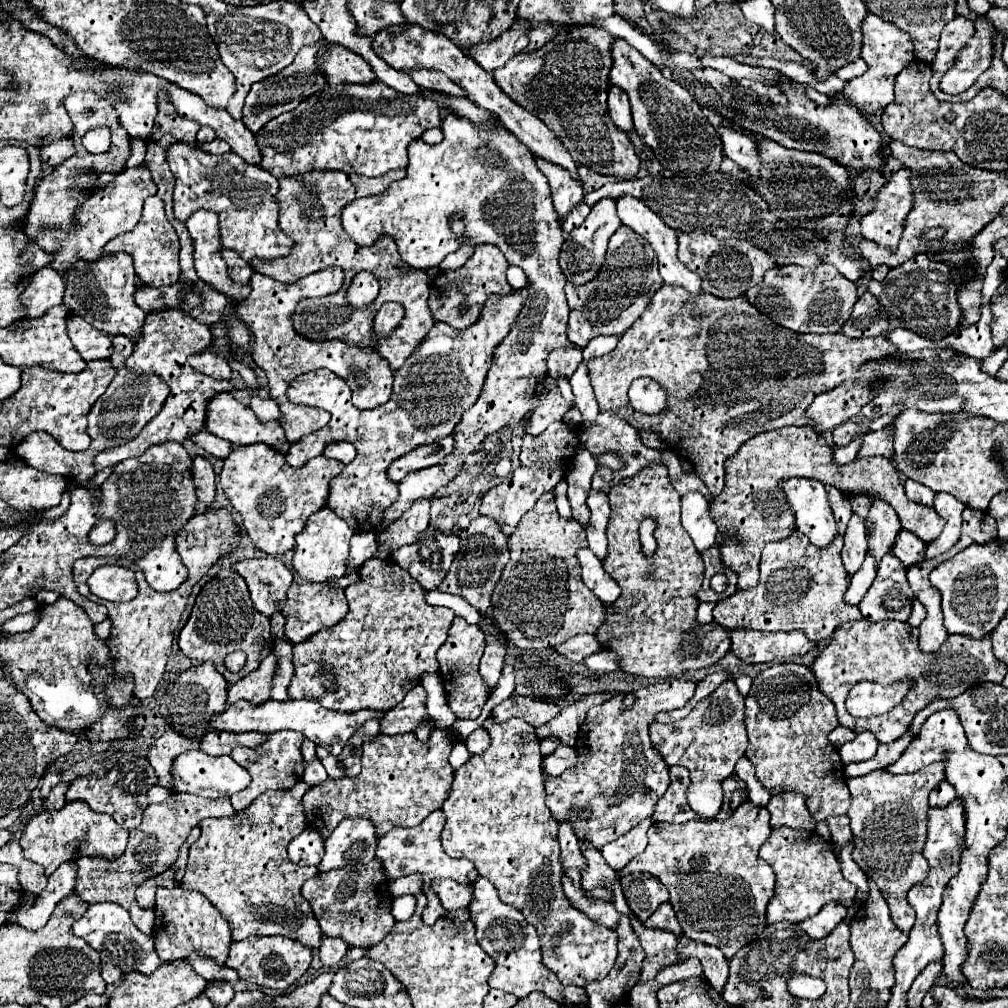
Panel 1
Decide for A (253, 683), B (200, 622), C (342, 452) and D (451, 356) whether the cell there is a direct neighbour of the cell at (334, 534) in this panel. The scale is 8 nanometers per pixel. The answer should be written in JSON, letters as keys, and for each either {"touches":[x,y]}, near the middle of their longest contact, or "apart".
{"A":"apart","B":"apart","C":"apart","D":{"touches":[341,518]}}

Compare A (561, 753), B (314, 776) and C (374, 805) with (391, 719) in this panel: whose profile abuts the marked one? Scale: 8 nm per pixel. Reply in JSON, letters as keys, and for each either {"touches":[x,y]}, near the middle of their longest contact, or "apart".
{"A":"apart","B":"apart","C":{"touches":[396,734]}}

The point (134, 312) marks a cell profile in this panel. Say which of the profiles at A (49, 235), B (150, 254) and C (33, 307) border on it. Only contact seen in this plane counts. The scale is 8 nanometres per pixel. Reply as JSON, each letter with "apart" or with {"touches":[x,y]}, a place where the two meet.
{"A":{"touches":[82,259]},"B":{"touches":[131,258]},"C":{"touches":[64,288]}}

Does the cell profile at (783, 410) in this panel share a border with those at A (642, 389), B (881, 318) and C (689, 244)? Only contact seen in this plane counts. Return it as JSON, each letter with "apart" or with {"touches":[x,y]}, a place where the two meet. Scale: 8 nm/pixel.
{"A":{"touches":[654,381]},"B":{"touches":[861,337]},"C":{"touches":[722,297]}}

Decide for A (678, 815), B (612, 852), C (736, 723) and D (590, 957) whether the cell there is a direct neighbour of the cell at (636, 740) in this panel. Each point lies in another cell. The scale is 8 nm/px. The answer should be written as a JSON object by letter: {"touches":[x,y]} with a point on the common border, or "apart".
{"A":{"touches":[665,791]},"B":{"touches":[626,832]},"C":{"touches":[656,747]},"D":{"touches":[545,803]}}

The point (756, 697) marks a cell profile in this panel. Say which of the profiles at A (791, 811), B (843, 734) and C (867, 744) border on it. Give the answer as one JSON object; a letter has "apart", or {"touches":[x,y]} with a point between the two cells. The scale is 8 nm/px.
{"A":{"touches":[804,803]},"B":{"touches":[829,739]},"C":{"touches":[840,757]}}

